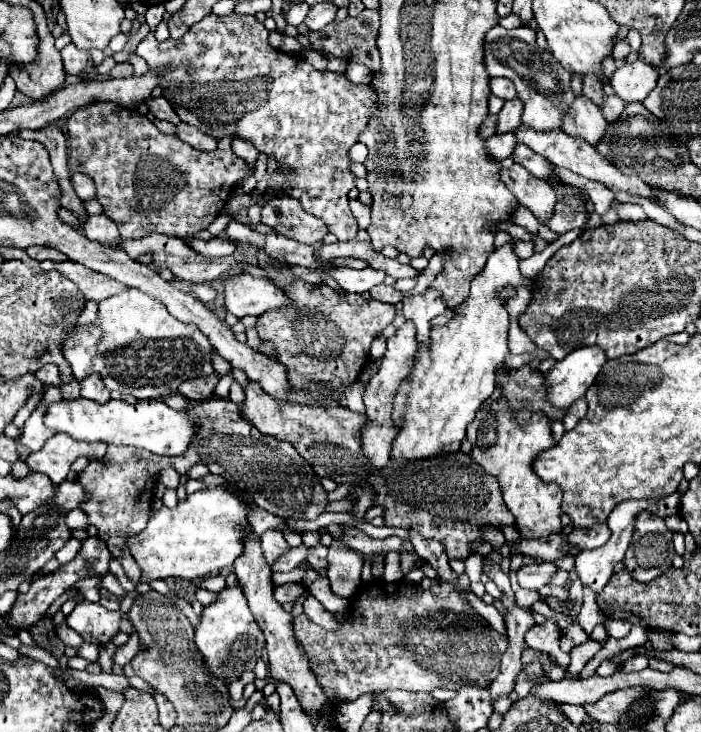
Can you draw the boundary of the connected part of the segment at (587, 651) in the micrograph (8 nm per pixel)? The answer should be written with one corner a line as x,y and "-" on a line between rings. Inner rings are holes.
591,639
574,647
570,652
571,662
568,666
570,675
572,675
572,677
578,677
585,667
584,665
586,665
602,647
602,644

